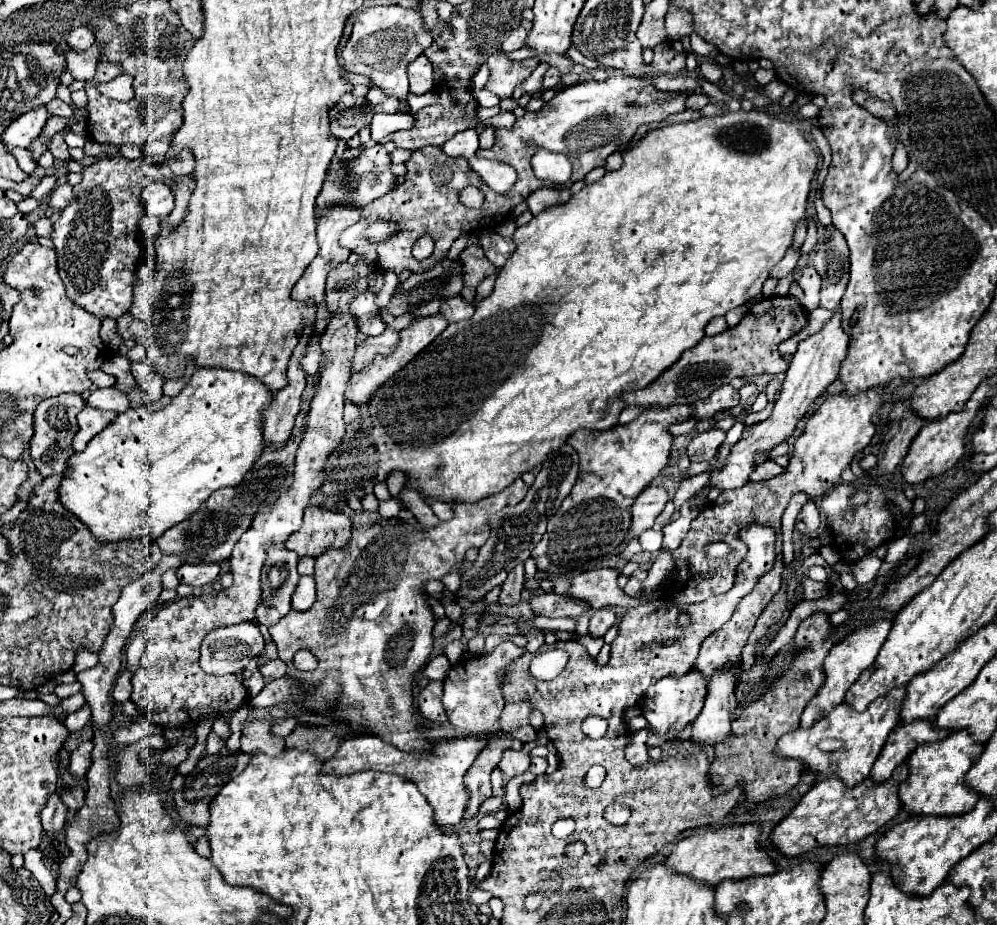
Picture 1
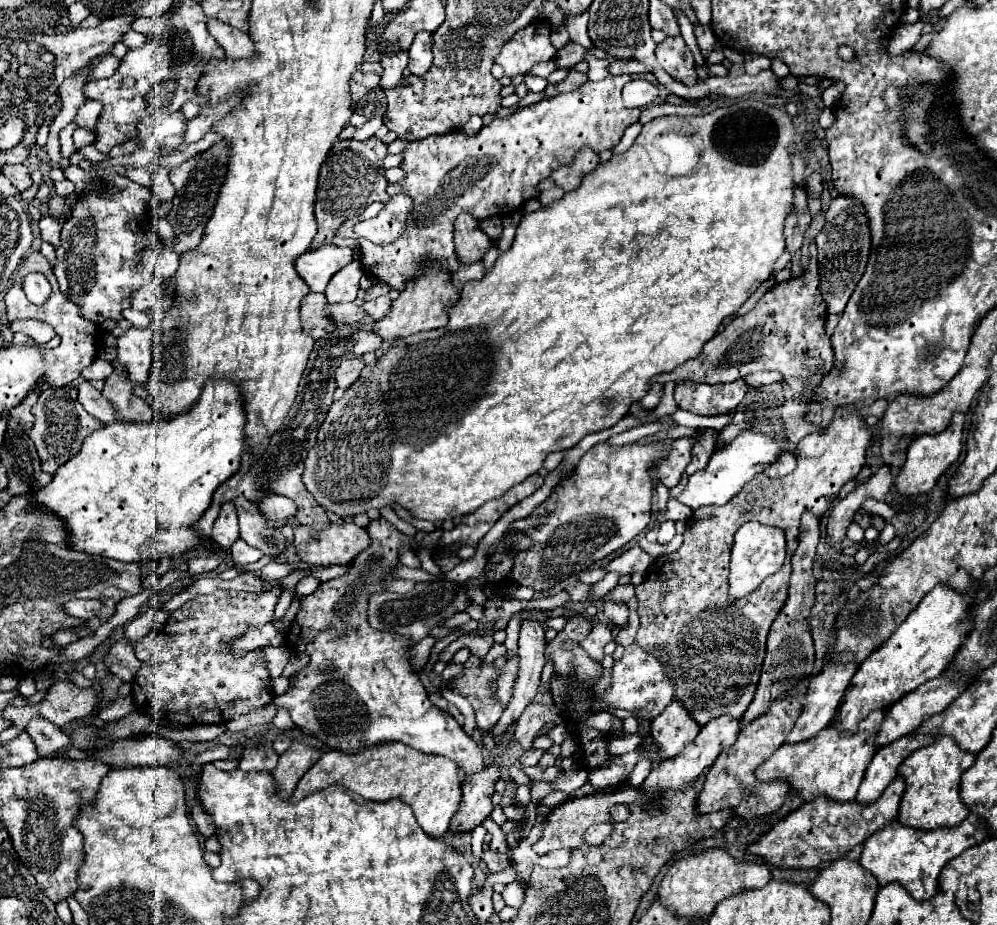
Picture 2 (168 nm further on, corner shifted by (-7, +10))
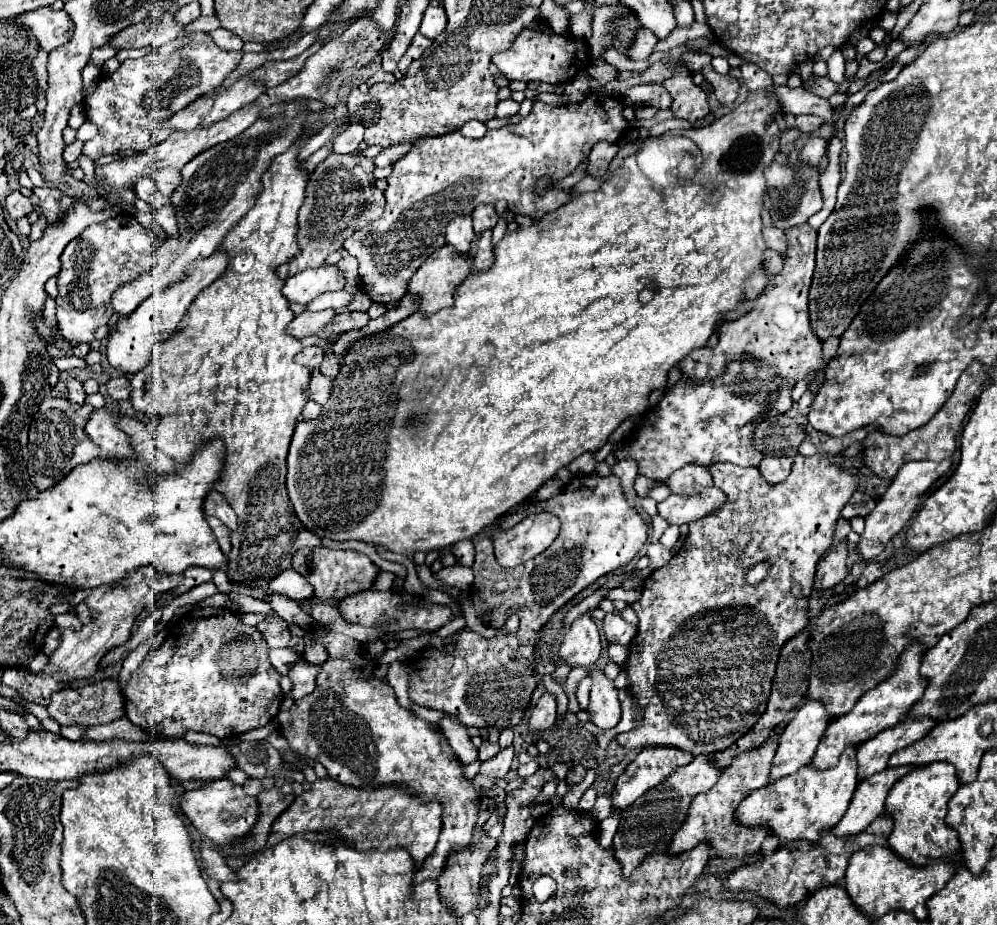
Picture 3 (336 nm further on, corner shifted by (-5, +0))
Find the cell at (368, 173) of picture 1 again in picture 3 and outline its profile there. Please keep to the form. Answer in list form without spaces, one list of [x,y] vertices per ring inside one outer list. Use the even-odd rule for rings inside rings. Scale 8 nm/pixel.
[[[361,151],[339,155],[331,153],[309,177],[309,189],[305,193],[305,203],[299,211],[299,247],[301,255],[297,255],[291,263],[281,265],[277,275],[287,279],[303,269],[319,267],[325,263],[327,255],[341,249],[343,241],[355,231],[363,229],[371,221],[379,219],[385,207],[383,193],[375,187],[375,163],[369,157],[363,157]]]

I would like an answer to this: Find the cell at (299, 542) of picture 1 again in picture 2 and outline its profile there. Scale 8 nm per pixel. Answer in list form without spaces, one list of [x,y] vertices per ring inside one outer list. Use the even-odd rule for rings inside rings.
[[[305,525],[295,527],[297,557],[309,565],[349,565],[367,547],[369,535],[359,525],[329,525],[323,531],[313,531]]]

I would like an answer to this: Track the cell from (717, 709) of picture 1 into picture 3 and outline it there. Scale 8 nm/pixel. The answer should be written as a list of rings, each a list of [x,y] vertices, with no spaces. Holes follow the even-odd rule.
[[[697,755],[689,765],[677,767],[673,773],[665,777],[665,781],[661,781],[657,787],[641,795],[633,805],[629,805],[621,813],[619,829],[613,839],[613,849],[615,857],[623,865],[623,875],[631,873],[651,851],[667,847],[673,841],[673,835],[687,817],[693,797],[703,791],[709,791],[717,783],[721,775],[719,771],[721,769],[715,765],[711,755]]]

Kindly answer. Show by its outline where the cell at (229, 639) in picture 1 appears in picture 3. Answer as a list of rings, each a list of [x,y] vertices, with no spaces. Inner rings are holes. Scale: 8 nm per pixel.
[[[269,649],[269,661],[281,675],[287,675],[289,665],[293,665],[299,657],[301,655],[295,653],[293,649]]]

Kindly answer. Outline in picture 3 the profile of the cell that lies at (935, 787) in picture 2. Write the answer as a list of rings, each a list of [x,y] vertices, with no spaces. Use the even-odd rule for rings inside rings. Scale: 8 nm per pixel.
[[[935,761],[929,765],[921,765],[911,773],[903,775],[885,801],[885,811],[893,815],[895,825],[889,835],[889,847],[897,851],[899,857],[907,859],[913,865],[923,865],[931,859],[953,857],[959,849],[959,835],[953,827],[947,825],[947,803],[959,789],[959,777],[951,763]]]

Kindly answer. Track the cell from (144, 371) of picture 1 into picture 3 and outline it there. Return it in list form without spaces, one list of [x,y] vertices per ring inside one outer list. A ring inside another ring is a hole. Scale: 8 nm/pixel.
[[[215,251],[211,255],[211,259],[203,259],[203,263],[199,263],[199,267],[195,267],[195,271],[191,271],[191,275],[187,275],[187,279],[183,283],[175,283],[175,287],[169,287],[167,291],[147,297],[131,315],[121,317],[119,325],[109,333],[109,341],[107,341],[109,363],[127,377],[141,371],[139,369],[141,365],[137,361],[143,361],[143,367],[147,367],[147,363],[153,355],[155,343],[169,339],[177,331],[179,323],[187,315],[195,297],[205,287],[209,287],[225,271],[225,267],[227,267],[227,255],[223,255],[223,251]]]

